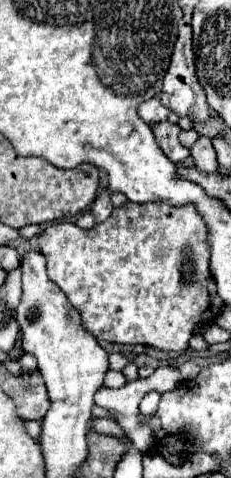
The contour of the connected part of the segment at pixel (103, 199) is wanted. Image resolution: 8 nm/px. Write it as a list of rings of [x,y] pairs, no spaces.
[[[103,190],[103,192],[97,196],[97,200],[93,202],[93,206],[91,206],[91,214],[93,214],[93,218],[95,218],[95,226],[101,224],[103,220],[107,220],[109,214],[111,214],[111,210],[113,210],[113,206],[111,206],[111,200],[109,200],[109,192]]]

